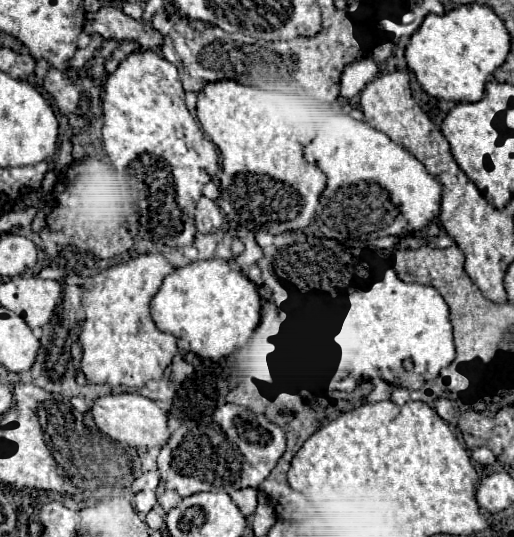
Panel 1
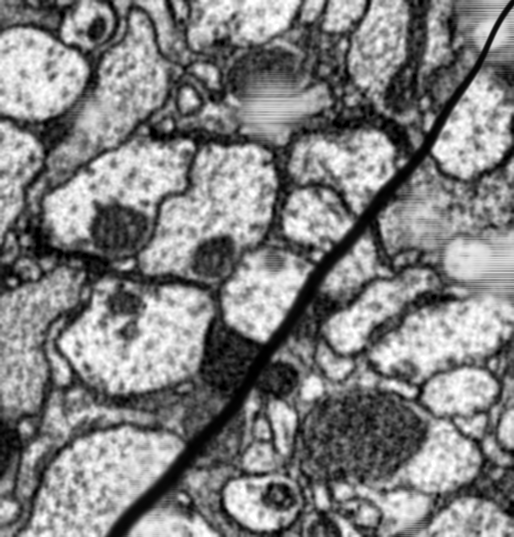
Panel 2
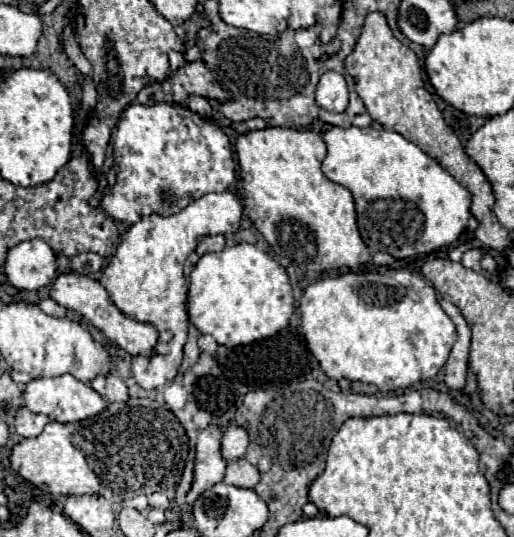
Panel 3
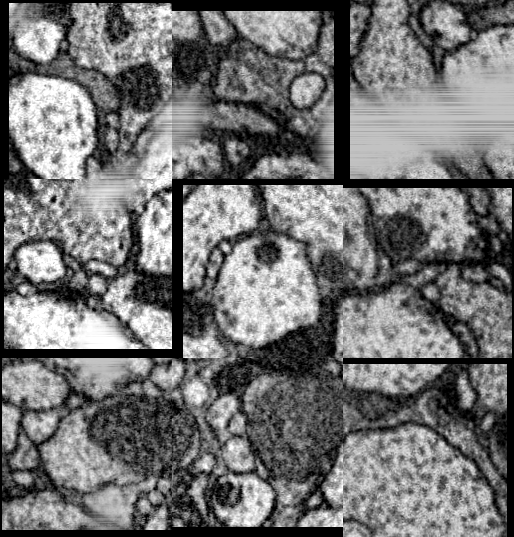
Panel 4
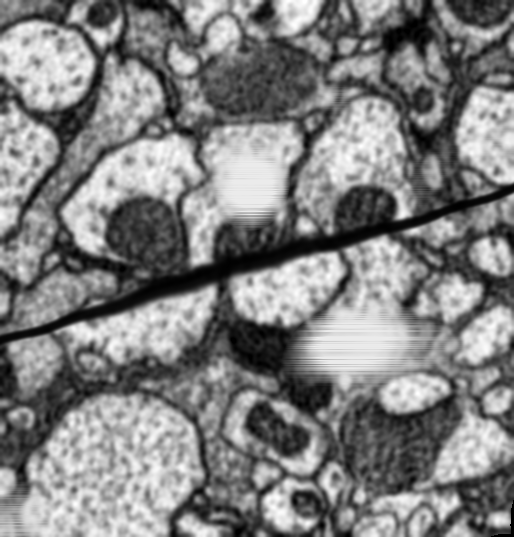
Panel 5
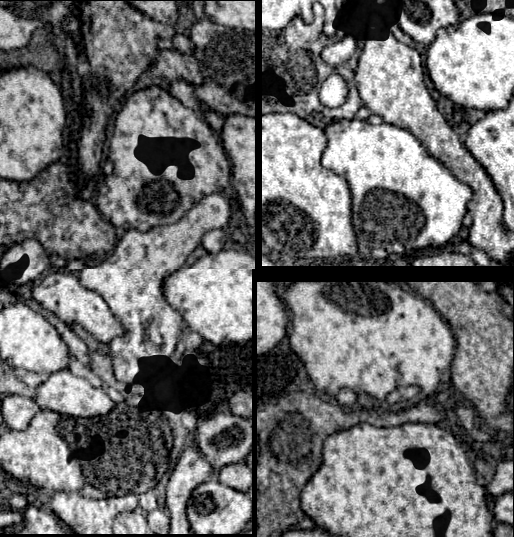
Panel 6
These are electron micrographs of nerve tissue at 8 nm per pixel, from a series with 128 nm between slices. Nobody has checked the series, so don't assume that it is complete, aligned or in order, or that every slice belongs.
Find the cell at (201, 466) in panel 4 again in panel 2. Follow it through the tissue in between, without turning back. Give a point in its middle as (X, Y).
(322, 498)

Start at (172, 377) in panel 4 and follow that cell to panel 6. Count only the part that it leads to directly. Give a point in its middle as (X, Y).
(132, 277)

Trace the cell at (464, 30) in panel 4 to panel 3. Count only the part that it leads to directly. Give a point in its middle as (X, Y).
(424, 15)

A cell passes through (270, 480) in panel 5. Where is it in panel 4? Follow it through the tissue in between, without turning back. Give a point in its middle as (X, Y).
(238, 454)

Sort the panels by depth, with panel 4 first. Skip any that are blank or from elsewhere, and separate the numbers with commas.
4, 2, 3, 6, 5, 1

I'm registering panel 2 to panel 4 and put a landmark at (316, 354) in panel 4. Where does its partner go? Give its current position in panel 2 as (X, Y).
(217, 356)

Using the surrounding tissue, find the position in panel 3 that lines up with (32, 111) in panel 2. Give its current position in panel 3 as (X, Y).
(486, 107)

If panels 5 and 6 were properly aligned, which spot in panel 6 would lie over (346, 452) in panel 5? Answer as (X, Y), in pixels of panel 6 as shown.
(159, 458)

